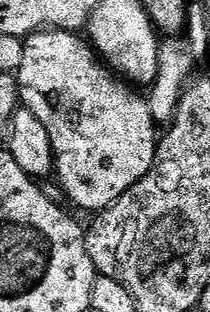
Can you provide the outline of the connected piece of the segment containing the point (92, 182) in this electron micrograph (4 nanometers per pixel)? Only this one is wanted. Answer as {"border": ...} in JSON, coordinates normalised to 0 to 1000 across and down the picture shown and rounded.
{"border":[[[171,96],[110,128],[110,170],[100,173],[100,205],[81,234],[90,260],[90,317],[105,343],[133,346],[138,356],[181,378],[195,404],[214,404],[214,417],[233,429],[233,455],[243,458],[243,490],[262,500],[257,561],[281,561],[281,590],[300,599],[300,615],[362,654],[405,676],[448,683],[457,673],[510,667],[524,654],[586,625],[624,593],[643,590],[681,567],[695,551],[729,532],[738,516],[738,465],[748,458],[748,391],[719,362],[719,337],[695,317],[681,321],[638,295],[648,285],[629,279],[600,253],[571,250],[476,183],[448,154],[390,112],[362,109],[338,96]]]}

